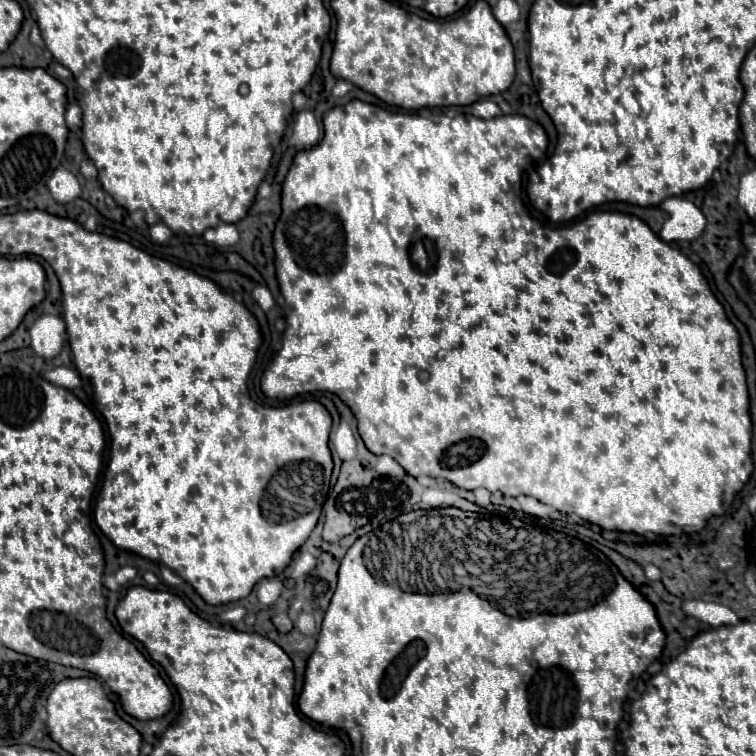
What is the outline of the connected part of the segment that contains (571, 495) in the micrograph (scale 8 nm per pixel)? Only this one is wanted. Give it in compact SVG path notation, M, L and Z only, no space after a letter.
M352 99L350 103L342 107L330 109L324 119L324 137L322 141L306 151L296 153L290 171L286 175L286 181L282 185L282 215L280 221L276 223L274 229L274 251L276 251L276 273L278 273L278 283L280 291L286 301L286 333L282 341L282 349L276 355L274 363L264 371L260 387L268 397L276 399L290 399L294 395L302 393L312 393L312 391L332 391L336 393L358 417L358 433L366 447L376 453L376 455L390 455L394 457L406 473L420 477L420 475L430 475L430 477L444 477L452 481L456 487L462 489L476 489L476 487L486 487L488 491L502 491L504 495L518 497L518 495L532 495L540 499L542 503L552 505L560 513L576 513L582 519L596 523L602 529L610 531L632 531L638 535L644 533L658 533L658 535L680 535L680 533L694 533L706 527L710 517L722 515L724 507L734 501L736 493L744 487L744 483L750 479L754 471L754 463L750 457L750 439L752 439L752 421L750 421L750 401L748 401L748 387L746 387L746 371L742 367L742 349L740 349L740 335L738 329L728 321L722 303L716 299L712 293L706 277L702 275L700 267L690 261L682 251L672 247L670 243L662 241L642 219L626 213L612 213L612 211L594 211L586 215L580 221L568 223L568 225L546 225L540 223L532 215L522 217L522 193L520 193L520 183L522 183L522 173L536 163L538 159L544 157L546 147L548 147L548 135L542 129L540 123L524 117L524 115L500 115L492 119L478 119L474 115L438 115L438 117L422 117L422 115L408 115L408 113L394 113L388 109L382 109L378 105L364 103L360 99Z

